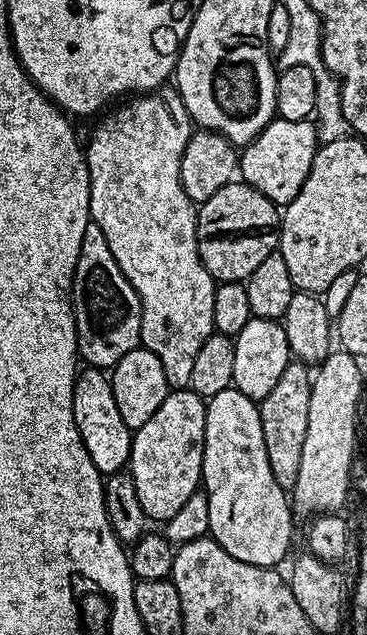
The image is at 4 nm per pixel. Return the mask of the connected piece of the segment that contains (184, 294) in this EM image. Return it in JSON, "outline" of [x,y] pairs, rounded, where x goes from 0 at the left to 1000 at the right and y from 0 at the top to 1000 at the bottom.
{"outline":[[[463,134],[379,148],[354,159],[343,170],[322,169],[302,181],[281,180],[245,213],[245,227],[232,227],[245,274],[245,342],[253,351],[272,354],[283,373],[294,373],[294,392],[305,392],[305,405],[316,405],[316,417],[327,417],[338,436],[349,436],[360,455],[371,455],[381,468],[384,545],[436,562],[466,613],[507,613],[545,543],[586,526],[578,468],[589,441],[545,411],[534,321],[501,304],[490,285],[490,254],[523,211],[523,189],[501,159]]]}

